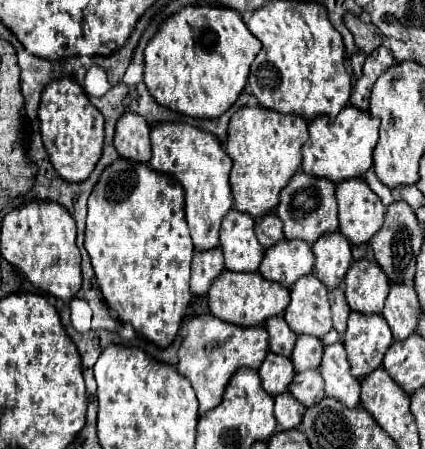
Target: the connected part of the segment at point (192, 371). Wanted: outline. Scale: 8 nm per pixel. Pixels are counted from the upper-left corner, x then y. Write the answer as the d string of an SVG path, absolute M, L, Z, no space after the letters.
M199 315L189 321L189 333L179 349L177 371L191 381L199 399L199 413L203 415L221 403L225 387L235 371L241 367L259 369L267 353L265 327L235 327L231 323L221 323L213 315Z

